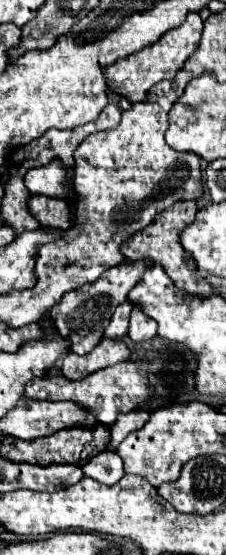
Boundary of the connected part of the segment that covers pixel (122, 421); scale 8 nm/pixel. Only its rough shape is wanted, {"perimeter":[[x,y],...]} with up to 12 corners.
{"perimeter":[[132,410],[110,426],[110,448],[150,418],[148,410]]}

